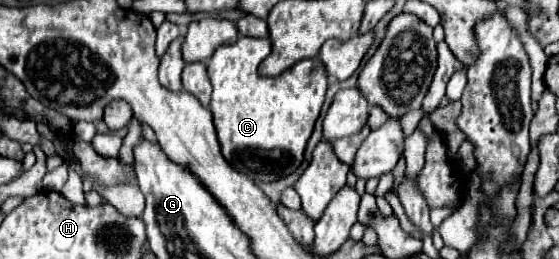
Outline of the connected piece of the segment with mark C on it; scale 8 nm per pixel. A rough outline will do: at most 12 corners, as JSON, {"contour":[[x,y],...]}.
{"contour":[[271,39],[209,59],[221,153],[263,183],[299,169],[327,91],[319,57],[261,77]]}

